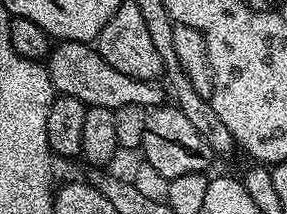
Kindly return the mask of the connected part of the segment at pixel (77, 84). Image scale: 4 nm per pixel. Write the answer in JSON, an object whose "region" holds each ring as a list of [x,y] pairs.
{"region":[[[59,42],[47,55],[45,65],[56,91],[81,100],[87,107],[96,106],[114,111],[129,104],[154,108],[164,105],[165,102],[165,90],[162,85],[159,87],[155,82],[137,80],[133,76],[125,76],[125,72],[117,72],[117,68],[105,64],[94,45],[86,42]]]}

